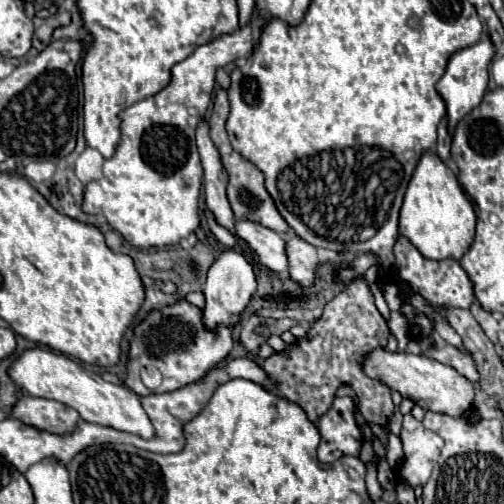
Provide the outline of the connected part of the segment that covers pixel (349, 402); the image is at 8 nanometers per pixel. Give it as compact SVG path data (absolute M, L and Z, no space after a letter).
M337 397L333 405L317 419L317 429L321 433L319 461L333 463L343 455L359 455L361 433L357 435L357 423L353 417L353 399Z

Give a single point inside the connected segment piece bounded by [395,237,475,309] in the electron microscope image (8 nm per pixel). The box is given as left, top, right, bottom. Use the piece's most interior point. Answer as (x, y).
(444, 283)

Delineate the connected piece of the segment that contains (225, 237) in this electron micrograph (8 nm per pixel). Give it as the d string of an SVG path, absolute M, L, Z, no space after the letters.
M205 209L205 217L207 217L207 223L209 223L209 229L211 233L227 247L227 249L233 249L237 243L233 239L233 235L227 231L227 229L221 229L221 225L217 225L217 221L213 221L213 215L209 213L209 209Z

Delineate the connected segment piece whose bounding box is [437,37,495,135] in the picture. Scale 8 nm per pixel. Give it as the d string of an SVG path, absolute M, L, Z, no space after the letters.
M483 37L477 45L469 47L469 49L461 49L457 53L453 53L453 57L447 63L447 71L445 75L439 79L437 83L437 93L441 95L443 103L445 103L445 111L447 111L447 129L453 135L457 123L473 109L481 103L481 97L487 91L487 79L489 79L489 61L493 59L495 49L491 45L491 41L487 37Z

